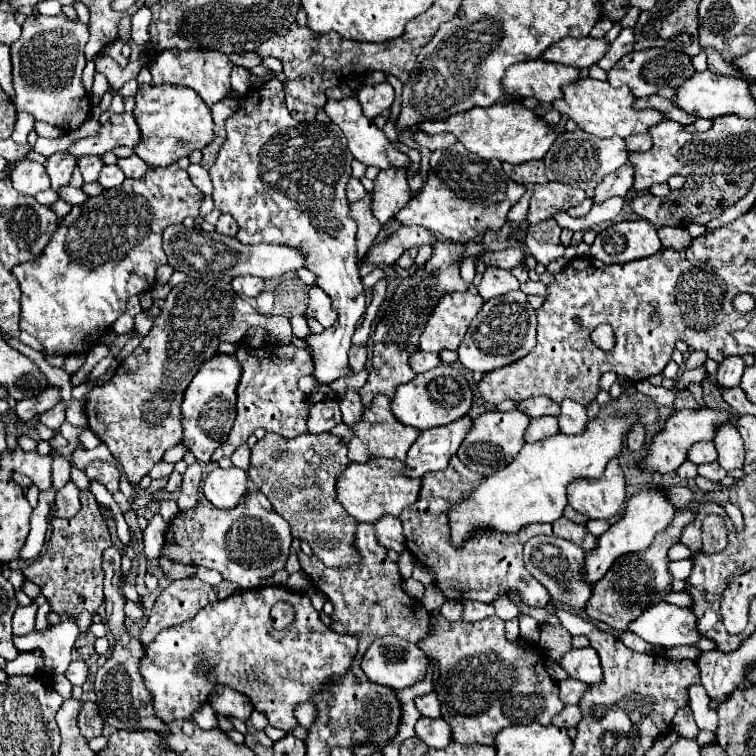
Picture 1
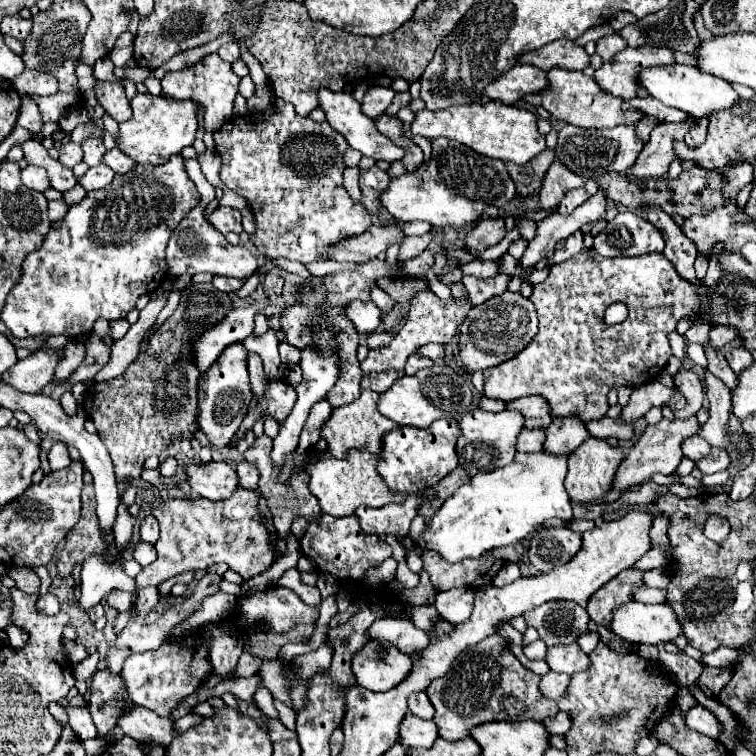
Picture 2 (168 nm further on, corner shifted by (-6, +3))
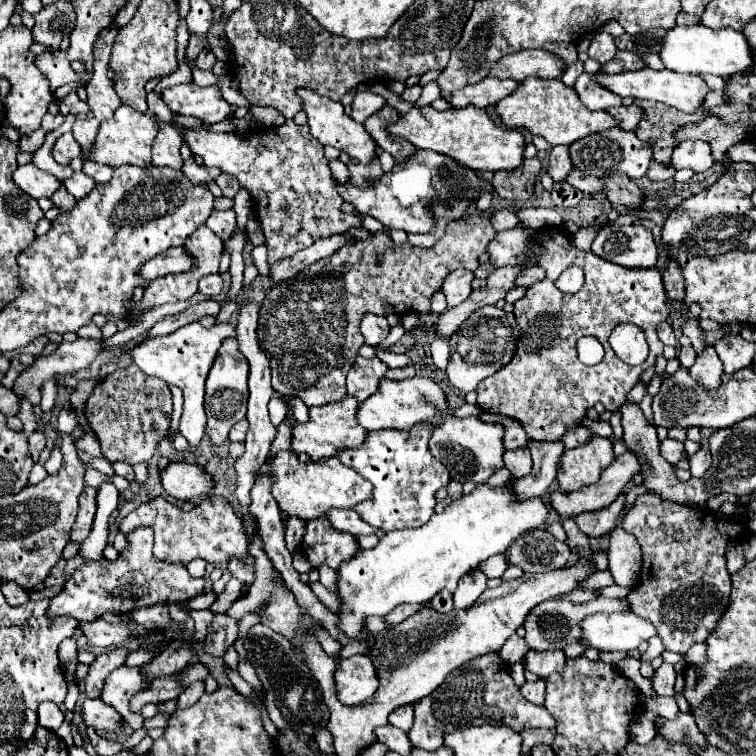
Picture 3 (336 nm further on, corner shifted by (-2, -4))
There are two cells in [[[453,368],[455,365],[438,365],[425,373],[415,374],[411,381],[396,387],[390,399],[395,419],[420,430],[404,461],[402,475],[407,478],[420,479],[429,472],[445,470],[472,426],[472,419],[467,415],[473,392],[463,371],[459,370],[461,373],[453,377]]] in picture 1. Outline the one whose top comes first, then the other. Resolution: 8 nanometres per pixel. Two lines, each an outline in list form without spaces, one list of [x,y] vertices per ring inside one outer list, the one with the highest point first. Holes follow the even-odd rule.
[[[438,365],[425,373],[415,374],[411,381],[396,387],[390,399],[390,408],[395,419],[404,425],[424,431],[449,425],[456,419],[466,417],[472,406],[473,392],[463,371],[459,370],[461,373],[453,377],[453,368],[456,368],[455,365]]]
[[[466,416],[449,425],[420,431],[405,458],[402,475],[420,479],[429,472],[445,470],[471,426],[472,419]]]

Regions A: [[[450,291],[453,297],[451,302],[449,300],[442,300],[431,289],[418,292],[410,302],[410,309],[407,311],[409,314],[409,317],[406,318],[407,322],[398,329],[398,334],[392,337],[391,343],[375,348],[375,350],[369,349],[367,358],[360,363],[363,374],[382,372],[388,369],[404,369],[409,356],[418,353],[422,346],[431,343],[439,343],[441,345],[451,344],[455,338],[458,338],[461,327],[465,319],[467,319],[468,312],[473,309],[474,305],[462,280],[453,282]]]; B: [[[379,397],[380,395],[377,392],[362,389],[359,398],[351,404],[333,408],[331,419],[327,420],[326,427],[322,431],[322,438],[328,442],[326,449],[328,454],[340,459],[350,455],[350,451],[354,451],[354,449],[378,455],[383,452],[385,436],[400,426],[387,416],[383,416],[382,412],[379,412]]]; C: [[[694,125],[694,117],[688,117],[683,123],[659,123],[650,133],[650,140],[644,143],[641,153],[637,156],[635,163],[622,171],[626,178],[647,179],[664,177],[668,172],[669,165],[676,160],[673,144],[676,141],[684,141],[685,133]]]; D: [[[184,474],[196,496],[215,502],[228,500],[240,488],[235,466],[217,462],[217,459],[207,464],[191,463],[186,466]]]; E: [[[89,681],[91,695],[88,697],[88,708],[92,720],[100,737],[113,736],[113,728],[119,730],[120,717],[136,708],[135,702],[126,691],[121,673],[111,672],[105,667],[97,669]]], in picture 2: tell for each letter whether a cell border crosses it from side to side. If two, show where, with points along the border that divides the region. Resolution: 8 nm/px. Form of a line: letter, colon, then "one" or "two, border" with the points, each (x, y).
A: one
B: one
C: one
D: one
E: one

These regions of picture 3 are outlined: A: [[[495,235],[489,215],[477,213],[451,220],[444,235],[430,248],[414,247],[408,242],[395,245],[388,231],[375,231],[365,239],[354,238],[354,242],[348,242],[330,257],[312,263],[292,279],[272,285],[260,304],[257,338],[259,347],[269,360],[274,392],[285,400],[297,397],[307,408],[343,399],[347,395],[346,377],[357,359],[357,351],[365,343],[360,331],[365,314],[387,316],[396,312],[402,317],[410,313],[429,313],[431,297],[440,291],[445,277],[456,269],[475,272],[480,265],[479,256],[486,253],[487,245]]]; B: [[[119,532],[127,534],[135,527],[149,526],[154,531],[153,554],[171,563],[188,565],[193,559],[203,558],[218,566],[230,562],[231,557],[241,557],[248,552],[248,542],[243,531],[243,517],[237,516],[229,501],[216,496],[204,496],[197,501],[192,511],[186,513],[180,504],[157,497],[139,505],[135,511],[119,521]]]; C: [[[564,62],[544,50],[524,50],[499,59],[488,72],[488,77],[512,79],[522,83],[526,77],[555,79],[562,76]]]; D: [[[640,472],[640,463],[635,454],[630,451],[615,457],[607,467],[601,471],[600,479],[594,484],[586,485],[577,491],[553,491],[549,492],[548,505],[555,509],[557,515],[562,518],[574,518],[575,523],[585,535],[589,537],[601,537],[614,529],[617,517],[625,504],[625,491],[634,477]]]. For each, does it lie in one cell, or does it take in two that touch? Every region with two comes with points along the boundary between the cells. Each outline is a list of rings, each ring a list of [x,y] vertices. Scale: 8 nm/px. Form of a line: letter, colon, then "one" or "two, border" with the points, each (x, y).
A: one
B: one
C: one
D: two, border (624, 493), (622, 492), (607, 506), (597, 510), (580, 512), (573, 517)

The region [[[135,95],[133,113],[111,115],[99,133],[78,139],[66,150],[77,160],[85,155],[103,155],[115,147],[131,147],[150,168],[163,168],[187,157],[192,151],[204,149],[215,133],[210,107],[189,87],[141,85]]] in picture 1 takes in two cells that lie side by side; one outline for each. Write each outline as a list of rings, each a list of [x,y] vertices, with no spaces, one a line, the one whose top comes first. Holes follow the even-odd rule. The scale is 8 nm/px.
[[[141,85],[135,95],[133,115],[141,135],[140,143],[133,147],[150,168],[163,168],[187,157],[192,151],[204,149],[213,141],[215,133],[210,107],[198,93],[189,87]]]
[[[132,113],[111,115],[99,133],[85,139],[78,139],[66,150],[77,160],[85,155],[103,155],[115,147],[136,147],[140,143],[139,127]]]

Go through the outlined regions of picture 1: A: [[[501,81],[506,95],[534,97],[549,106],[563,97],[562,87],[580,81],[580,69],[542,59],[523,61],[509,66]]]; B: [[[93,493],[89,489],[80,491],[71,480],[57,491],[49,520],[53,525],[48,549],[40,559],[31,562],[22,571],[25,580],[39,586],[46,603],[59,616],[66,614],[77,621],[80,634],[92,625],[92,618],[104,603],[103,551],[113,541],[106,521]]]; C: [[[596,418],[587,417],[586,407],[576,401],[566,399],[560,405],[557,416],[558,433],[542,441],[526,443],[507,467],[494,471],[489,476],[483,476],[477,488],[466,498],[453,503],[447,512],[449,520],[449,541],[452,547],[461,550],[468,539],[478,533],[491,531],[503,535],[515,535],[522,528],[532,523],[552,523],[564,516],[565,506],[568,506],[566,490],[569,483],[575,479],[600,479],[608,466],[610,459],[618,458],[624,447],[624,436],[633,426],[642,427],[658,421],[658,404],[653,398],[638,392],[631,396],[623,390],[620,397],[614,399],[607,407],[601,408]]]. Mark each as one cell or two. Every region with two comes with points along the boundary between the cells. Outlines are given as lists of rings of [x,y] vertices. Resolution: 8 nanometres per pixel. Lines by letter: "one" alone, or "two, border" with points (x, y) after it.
A: one
B: two, border (80, 491), (80, 507), (73, 516), (70, 518), (52, 517), (49, 519)
C: two, border (590, 419), (585, 424), (584, 430), (577, 434), (558, 432)

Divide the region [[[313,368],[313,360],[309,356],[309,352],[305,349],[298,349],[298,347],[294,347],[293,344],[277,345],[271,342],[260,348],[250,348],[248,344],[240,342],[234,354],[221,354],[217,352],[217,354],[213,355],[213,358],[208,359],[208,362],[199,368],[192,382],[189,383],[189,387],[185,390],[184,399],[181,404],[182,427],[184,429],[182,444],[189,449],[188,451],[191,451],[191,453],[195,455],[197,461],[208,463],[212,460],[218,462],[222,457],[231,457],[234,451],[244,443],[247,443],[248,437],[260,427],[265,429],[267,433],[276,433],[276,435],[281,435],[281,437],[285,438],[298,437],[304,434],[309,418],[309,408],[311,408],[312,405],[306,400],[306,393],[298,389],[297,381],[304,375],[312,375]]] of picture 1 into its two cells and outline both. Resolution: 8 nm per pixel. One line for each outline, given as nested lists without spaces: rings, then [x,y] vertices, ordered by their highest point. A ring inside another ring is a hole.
[[[273,342],[260,348],[250,348],[248,344],[238,343],[235,358],[241,364],[242,375],[237,386],[236,419],[233,422],[229,436],[226,441],[213,452],[212,460],[220,461],[222,457],[231,457],[234,451],[241,445],[247,443],[248,437],[260,427],[267,433],[276,433],[285,438],[298,437],[306,432],[306,424],[309,418],[309,408],[311,404],[306,400],[306,393],[300,391],[297,387],[297,381],[304,375],[312,375],[313,360],[309,352],[305,349],[298,349],[293,344],[277,345]]]
[[[235,354],[213,355],[199,368],[189,387],[185,390],[181,404],[182,444],[195,455],[197,461],[212,461],[215,450],[226,441],[236,419],[237,386],[242,375],[241,364]]]

